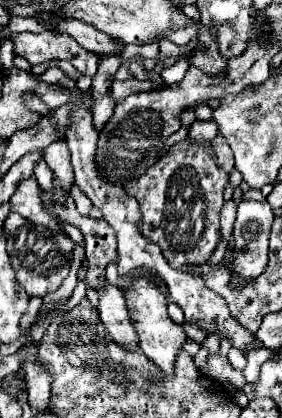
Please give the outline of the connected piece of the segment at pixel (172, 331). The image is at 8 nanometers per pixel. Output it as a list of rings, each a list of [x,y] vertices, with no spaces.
[[[135,280],[125,288],[125,300],[127,300],[127,308],[131,314],[131,320],[135,324],[135,330],[139,334],[139,346],[143,350],[143,354],[165,374],[173,376],[173,368],[175,368],[175,360],[177,354],[181,352],[183,344],[187,342],[187,334],[183,330],[183,326],[175,324],[169,314],[167,314],[167,298],[159,292],[159,288],[149,282],[149,280]]]

